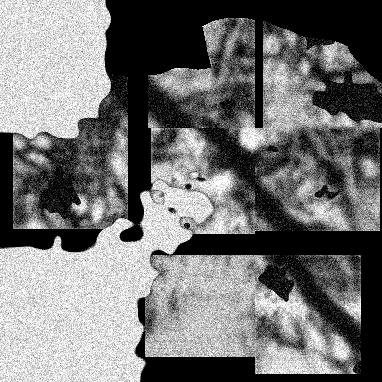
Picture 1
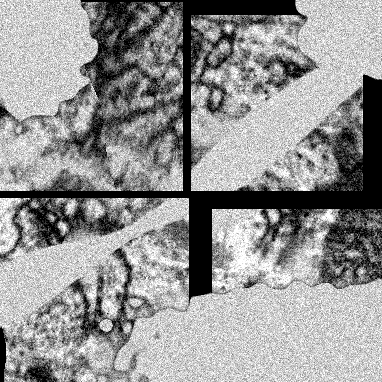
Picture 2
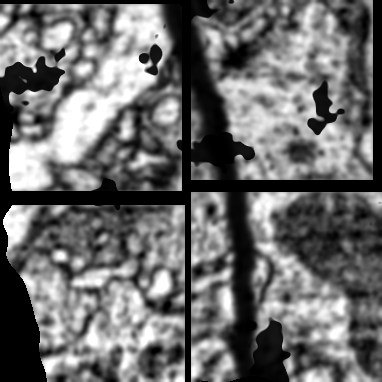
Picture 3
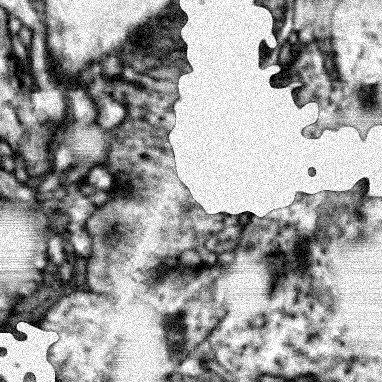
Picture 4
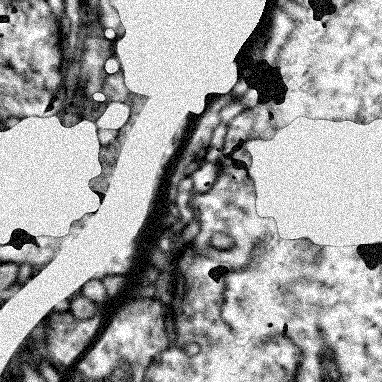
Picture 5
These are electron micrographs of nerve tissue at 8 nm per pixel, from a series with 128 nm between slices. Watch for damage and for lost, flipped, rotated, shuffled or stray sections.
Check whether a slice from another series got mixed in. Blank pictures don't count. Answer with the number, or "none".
none

